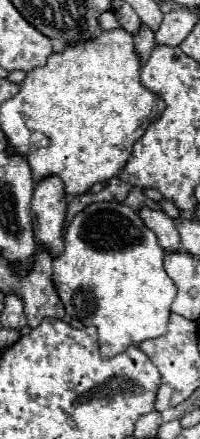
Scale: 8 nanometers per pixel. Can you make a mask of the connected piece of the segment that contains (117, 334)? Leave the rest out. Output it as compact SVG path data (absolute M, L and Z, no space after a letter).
M121 202L89 204L67 226L65 250L57 260L53 260L53 282L69 316L79 318L85 326L97 326L103 358L117 356L131 344L137 346L143 340L159 338L167 332L171 302L175 300L177 288L163 268L163 258L165 252L159 246L157 236L145 228L135 210Z

